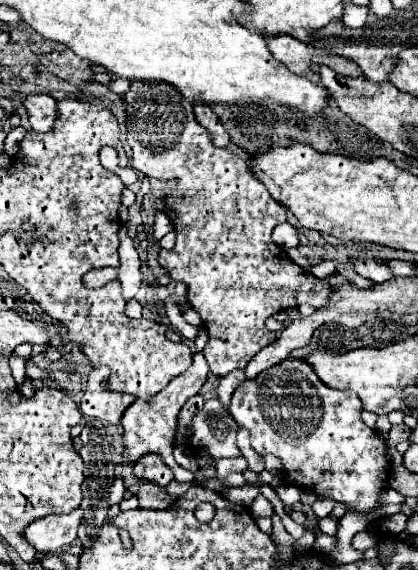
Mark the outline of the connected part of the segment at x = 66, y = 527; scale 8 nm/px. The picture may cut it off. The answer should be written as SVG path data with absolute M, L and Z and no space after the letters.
M77 508L71 514L55 514L35 520L25 528L23 538L35 546L37 552L55 554L59 548L77 540L77 526L81 524L81 518L83 510Z

